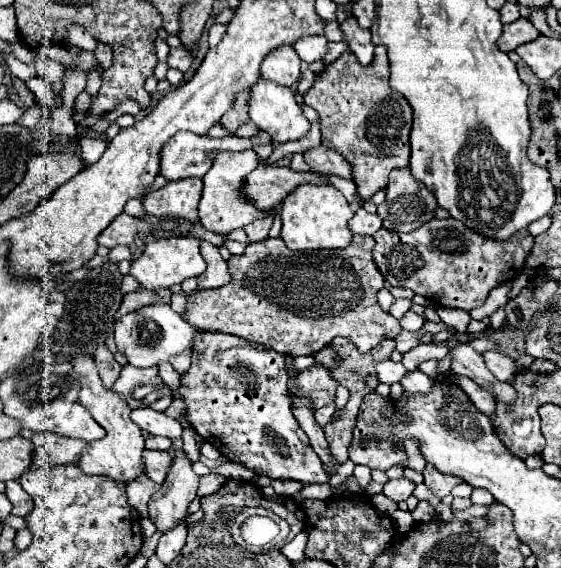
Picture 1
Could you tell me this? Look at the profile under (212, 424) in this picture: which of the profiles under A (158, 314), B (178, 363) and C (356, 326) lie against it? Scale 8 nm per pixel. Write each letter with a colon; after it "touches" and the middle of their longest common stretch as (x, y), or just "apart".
A: touches (193, 342)
B: touches (188, 367)
C: touches (244, 338)

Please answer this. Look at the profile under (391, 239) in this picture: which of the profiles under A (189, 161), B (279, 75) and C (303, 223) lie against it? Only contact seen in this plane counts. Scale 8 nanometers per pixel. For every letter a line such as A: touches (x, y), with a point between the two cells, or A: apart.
A: apart
B: apart
C: apart

